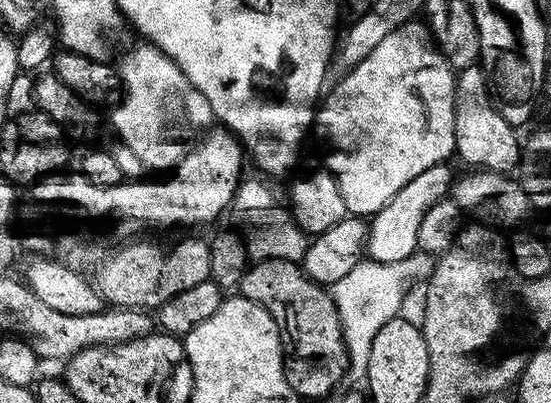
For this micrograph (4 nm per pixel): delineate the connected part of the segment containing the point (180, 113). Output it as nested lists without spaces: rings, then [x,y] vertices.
[[[140,41],[137,47],[130,48],[118,62],[118,70],[122,94],[111,111],[119,142],[126,144],[149,172],[164,173],[175,168],[189,144],[213,122],[210,101],[153,43]]]

